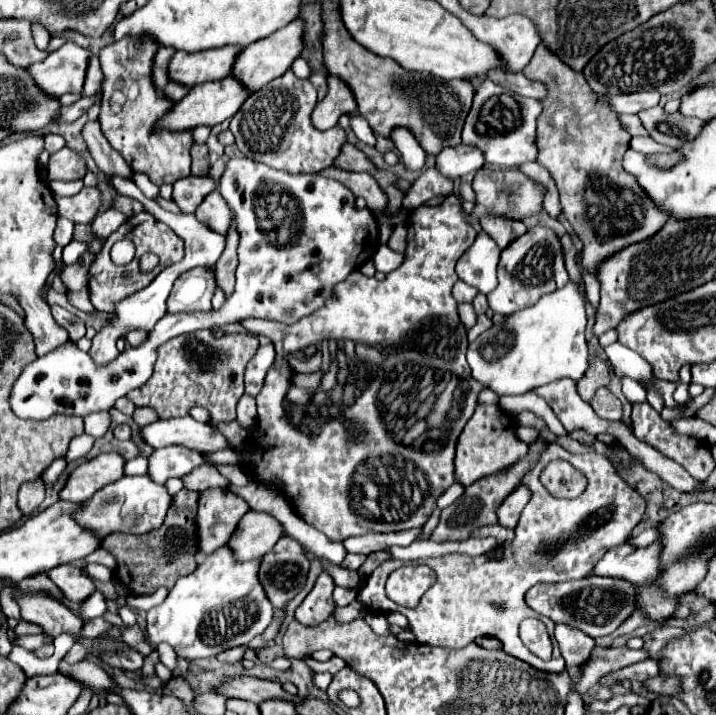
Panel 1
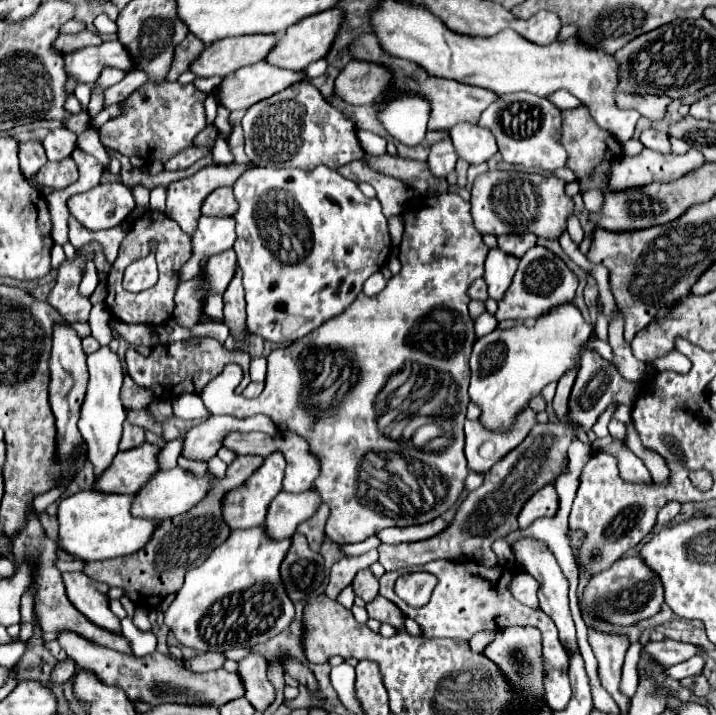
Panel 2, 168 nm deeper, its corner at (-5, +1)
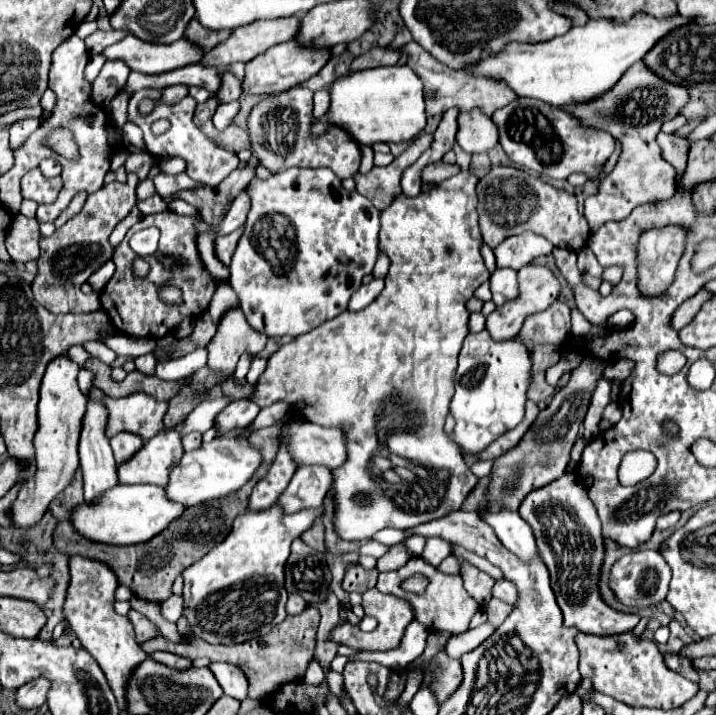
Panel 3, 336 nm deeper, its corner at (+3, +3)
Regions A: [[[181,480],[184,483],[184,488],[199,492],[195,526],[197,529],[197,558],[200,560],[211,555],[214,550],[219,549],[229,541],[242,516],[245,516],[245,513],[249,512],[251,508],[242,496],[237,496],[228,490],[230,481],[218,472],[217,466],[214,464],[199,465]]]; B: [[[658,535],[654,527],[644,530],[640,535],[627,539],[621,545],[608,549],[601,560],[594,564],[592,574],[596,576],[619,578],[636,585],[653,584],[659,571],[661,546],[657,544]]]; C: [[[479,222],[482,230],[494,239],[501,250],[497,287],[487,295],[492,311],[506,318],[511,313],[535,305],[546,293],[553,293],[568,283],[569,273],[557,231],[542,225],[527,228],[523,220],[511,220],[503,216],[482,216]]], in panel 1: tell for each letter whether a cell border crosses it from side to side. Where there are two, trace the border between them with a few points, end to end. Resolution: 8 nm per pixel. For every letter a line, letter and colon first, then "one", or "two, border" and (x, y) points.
A: two, border (227, 488), (212, 487), (205, 488), (199, 492)
B: two, border (625, 542), (637, 547), (656, 542)
C: two, border (527, 228), (514, 240), (501, 250)

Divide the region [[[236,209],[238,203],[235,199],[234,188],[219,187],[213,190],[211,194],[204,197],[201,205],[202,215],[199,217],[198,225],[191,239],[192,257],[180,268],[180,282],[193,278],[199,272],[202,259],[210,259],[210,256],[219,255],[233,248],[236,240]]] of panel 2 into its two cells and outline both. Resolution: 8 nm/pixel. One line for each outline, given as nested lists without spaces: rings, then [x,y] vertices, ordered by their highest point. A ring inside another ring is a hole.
[[[232,186],[216,188],[204,197],[201,205],[202,215],[213,217],[234,216],[236,209],[238,209],[238,203]]]
[[[201,215],[191,239],[192,257],[180,268],[180,282],[197,275],[202,259],[210,259],[210,256],[219,255],[233,248],[235,240],[235,216]]]

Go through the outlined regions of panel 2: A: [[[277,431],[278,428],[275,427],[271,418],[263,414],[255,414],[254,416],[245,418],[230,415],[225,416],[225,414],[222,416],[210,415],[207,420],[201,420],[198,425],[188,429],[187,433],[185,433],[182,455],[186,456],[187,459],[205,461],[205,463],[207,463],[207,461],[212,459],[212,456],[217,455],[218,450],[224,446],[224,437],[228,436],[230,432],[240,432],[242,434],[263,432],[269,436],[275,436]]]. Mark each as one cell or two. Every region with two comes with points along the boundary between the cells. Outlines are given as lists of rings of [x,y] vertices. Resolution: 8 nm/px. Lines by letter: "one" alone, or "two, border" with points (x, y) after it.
A: one

